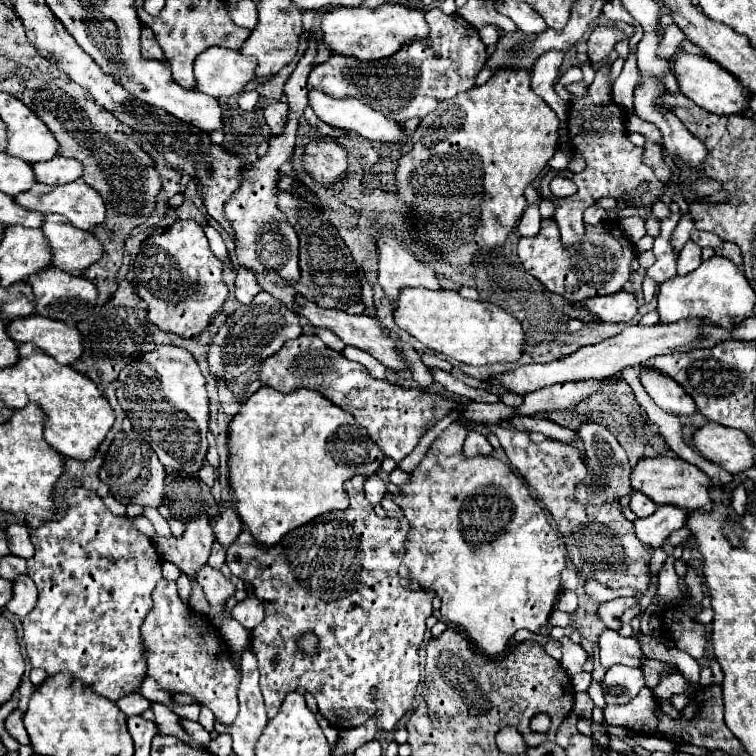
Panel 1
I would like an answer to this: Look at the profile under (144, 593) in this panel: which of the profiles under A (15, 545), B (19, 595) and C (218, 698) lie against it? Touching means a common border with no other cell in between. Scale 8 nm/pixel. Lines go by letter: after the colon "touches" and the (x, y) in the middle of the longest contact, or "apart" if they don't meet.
A: touches (33, 547)
B: touches (37, 594)
C: touches (142, 624)

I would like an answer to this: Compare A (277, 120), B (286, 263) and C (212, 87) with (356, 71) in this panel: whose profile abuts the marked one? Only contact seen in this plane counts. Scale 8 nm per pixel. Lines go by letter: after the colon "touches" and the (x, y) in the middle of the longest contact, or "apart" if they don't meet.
A: apart
B: touches (308, 77)
C: apart

